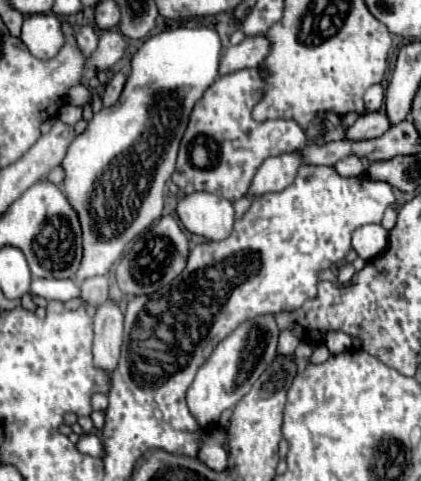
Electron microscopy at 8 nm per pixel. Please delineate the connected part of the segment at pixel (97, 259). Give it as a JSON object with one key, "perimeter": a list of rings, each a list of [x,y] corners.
{"perimeter":[[[176,28],[150,36],[130,60],[130,74],[118,102],[94,114],[88,128],[68,146],[60,166],[64,168],[62,192],[70,206],[74,206],[82,226],[84,256],[76,274],[78,280],[108,274],[114,262],[122,256],[126,244],[160,218],[162,194],[166,182],[174,174],[178,146],[188,126],[190,112],[204,90],[216,80],[220,52],[220,38],[210,28]]]}

